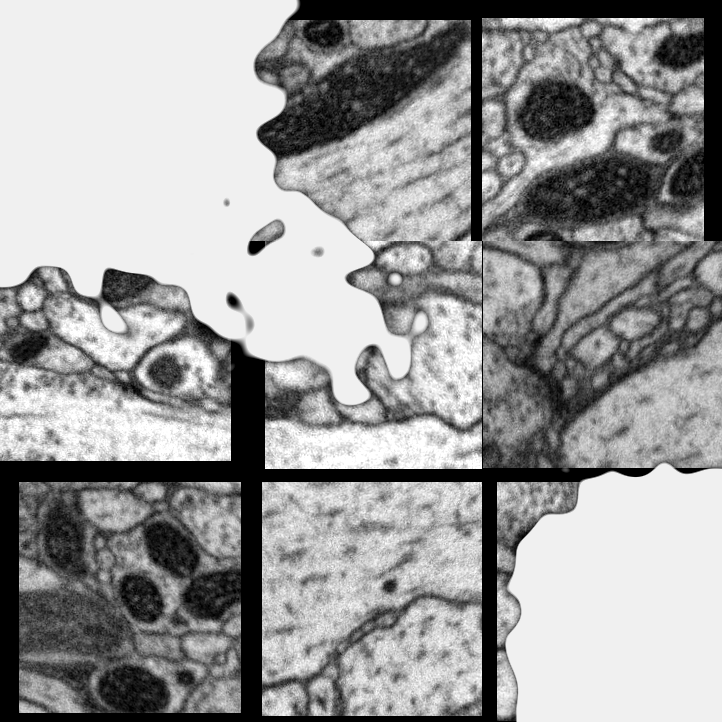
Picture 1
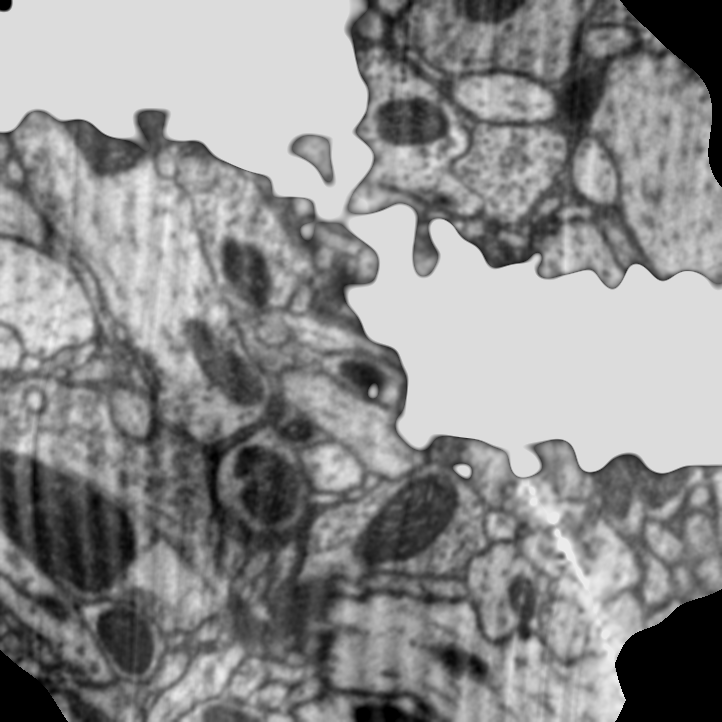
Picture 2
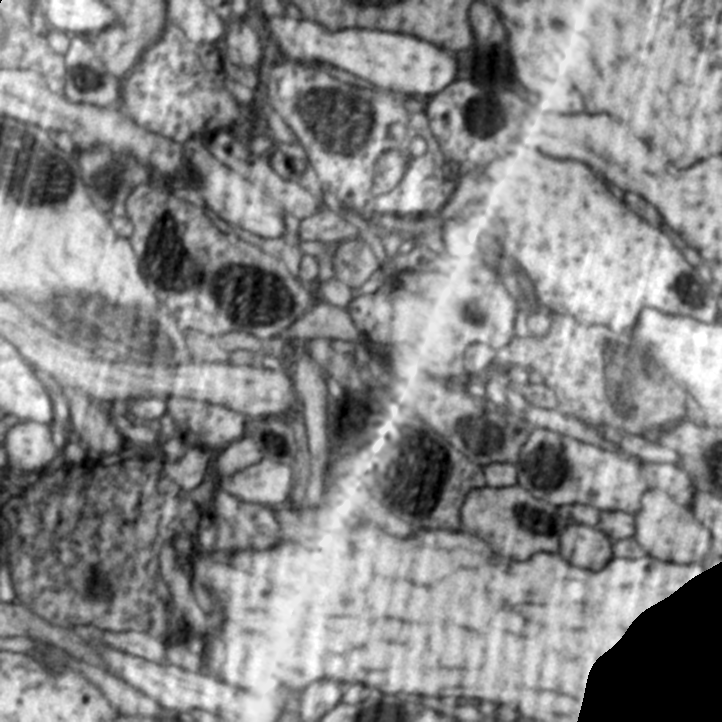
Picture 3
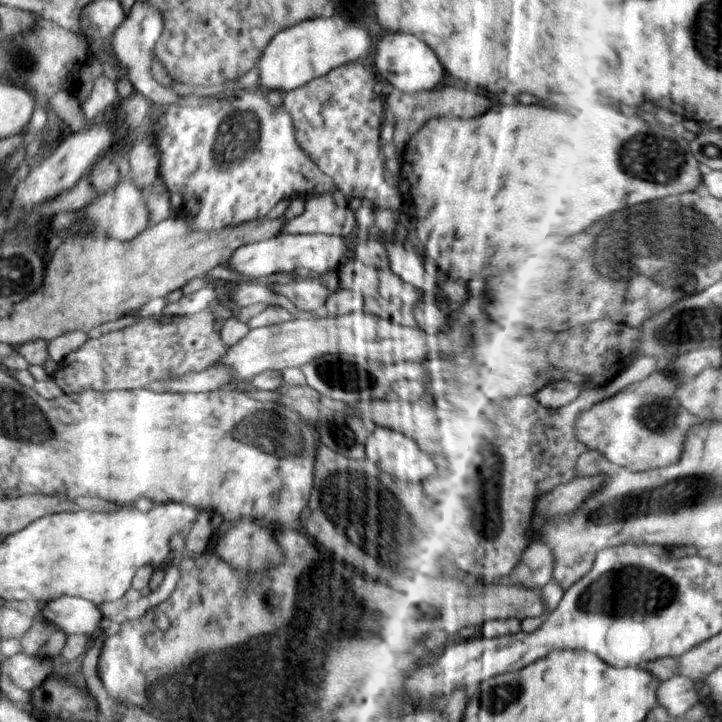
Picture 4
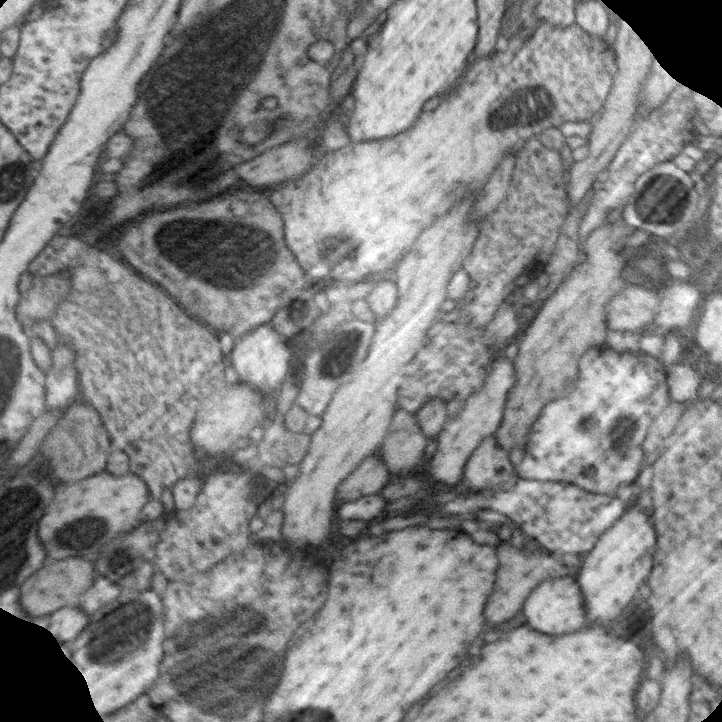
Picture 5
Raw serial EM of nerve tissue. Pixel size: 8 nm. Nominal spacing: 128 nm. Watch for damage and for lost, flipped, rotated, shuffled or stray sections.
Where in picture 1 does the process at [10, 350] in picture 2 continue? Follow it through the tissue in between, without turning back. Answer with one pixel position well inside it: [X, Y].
[634, 325]

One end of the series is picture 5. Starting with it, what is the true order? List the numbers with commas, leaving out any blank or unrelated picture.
5, 4, 2, 3, 1

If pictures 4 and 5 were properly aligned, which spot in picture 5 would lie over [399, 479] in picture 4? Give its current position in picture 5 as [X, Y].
[239, 309]

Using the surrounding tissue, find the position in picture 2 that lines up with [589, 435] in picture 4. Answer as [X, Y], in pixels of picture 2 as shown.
[487, 582]

